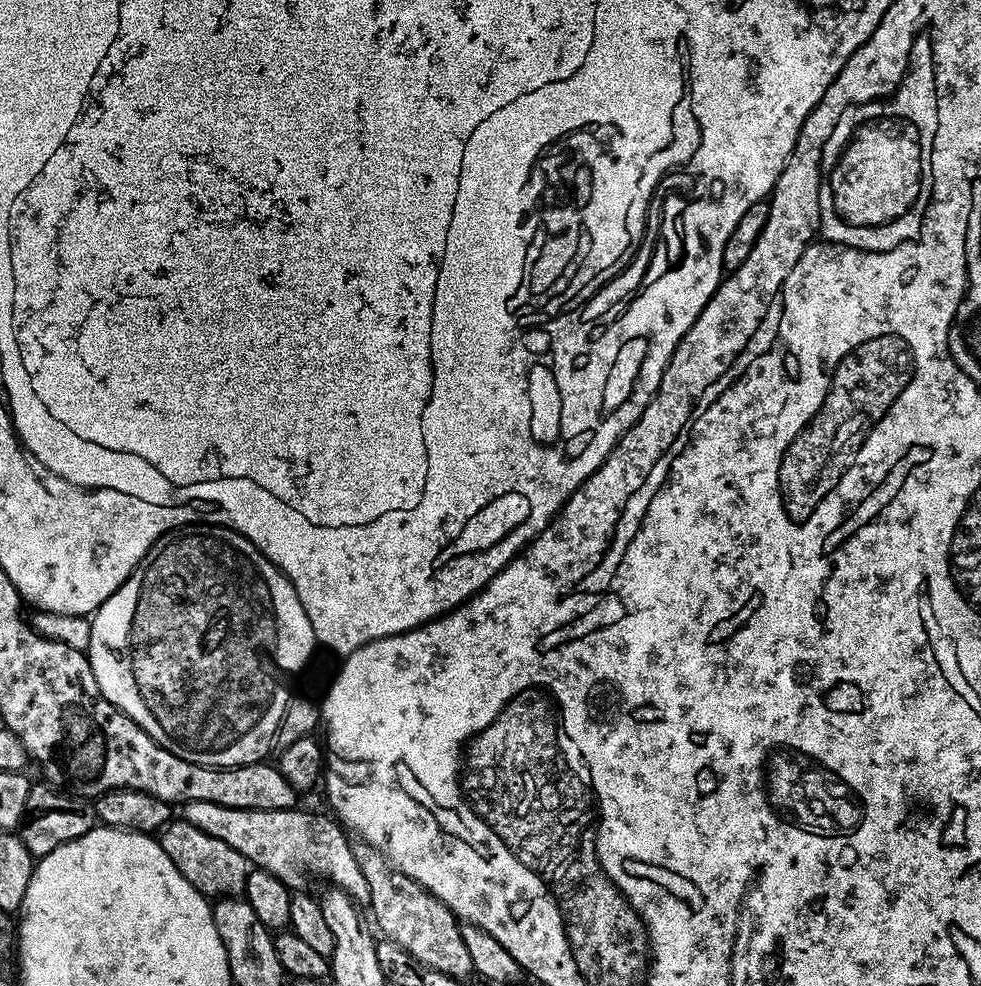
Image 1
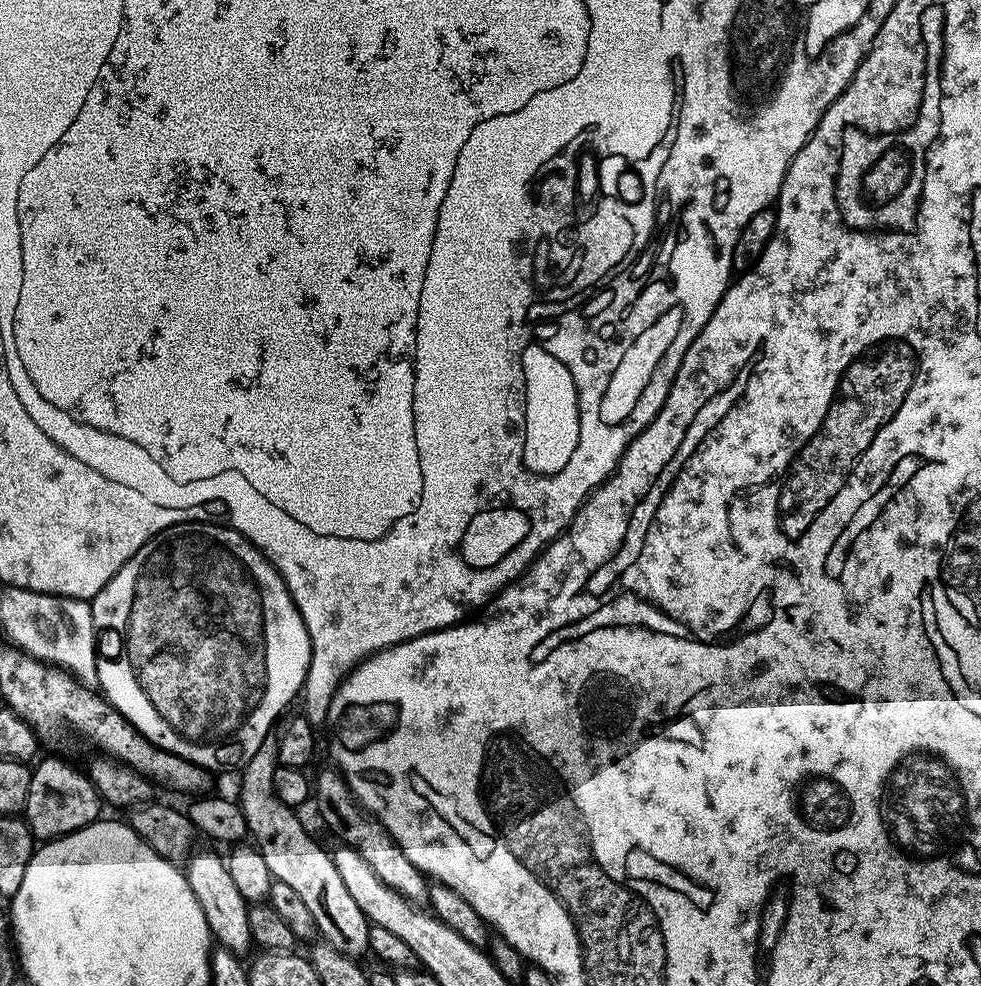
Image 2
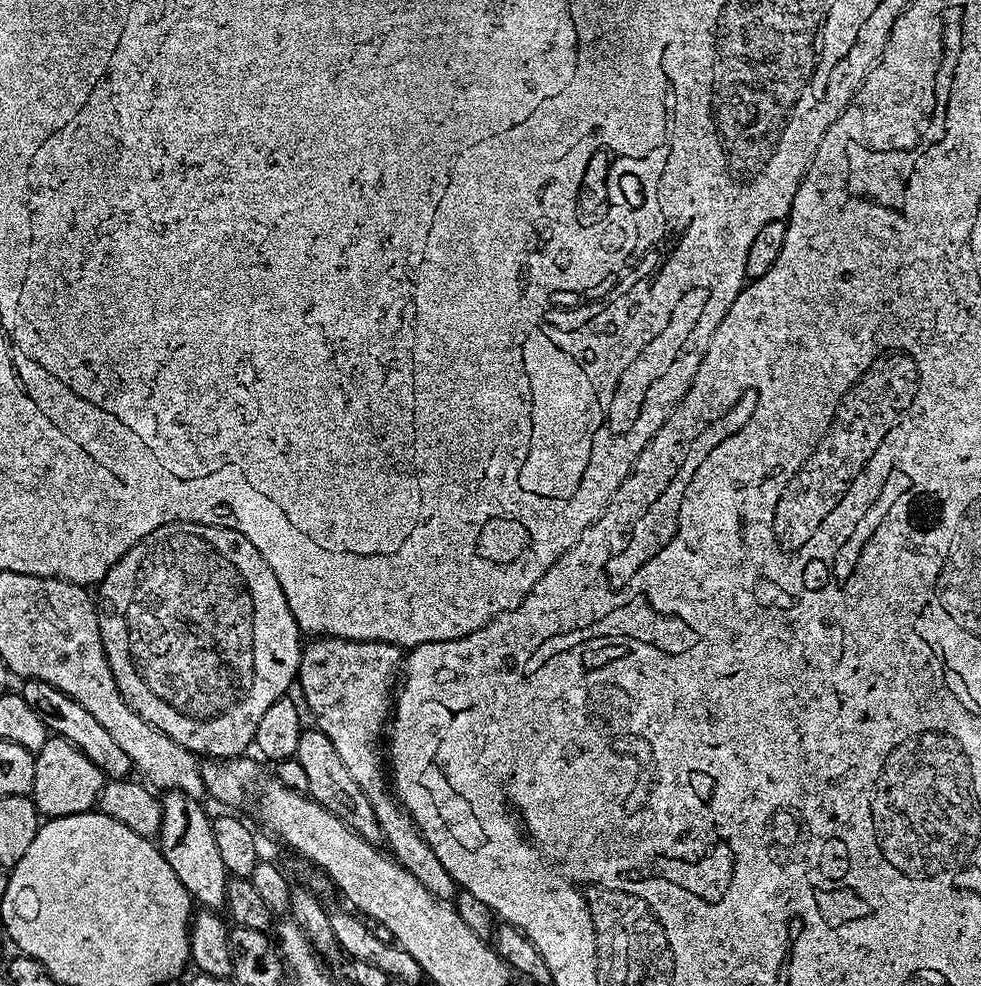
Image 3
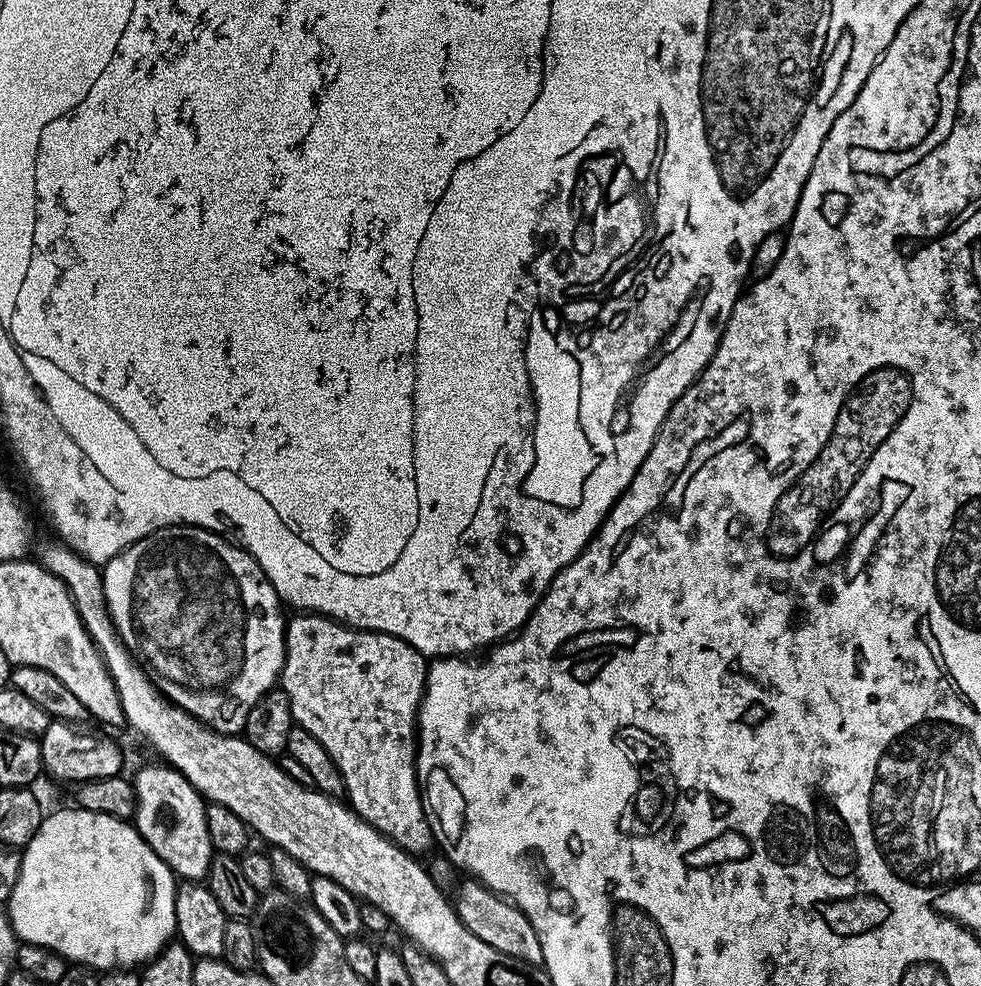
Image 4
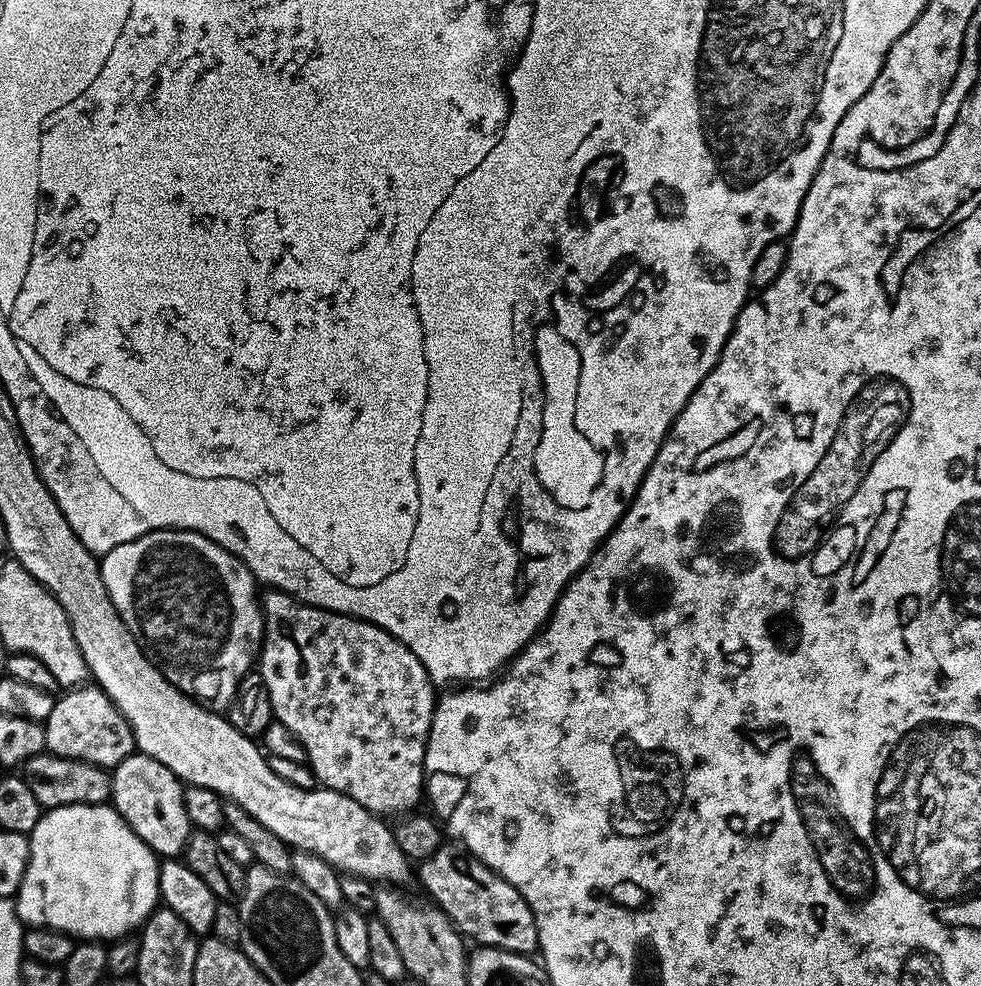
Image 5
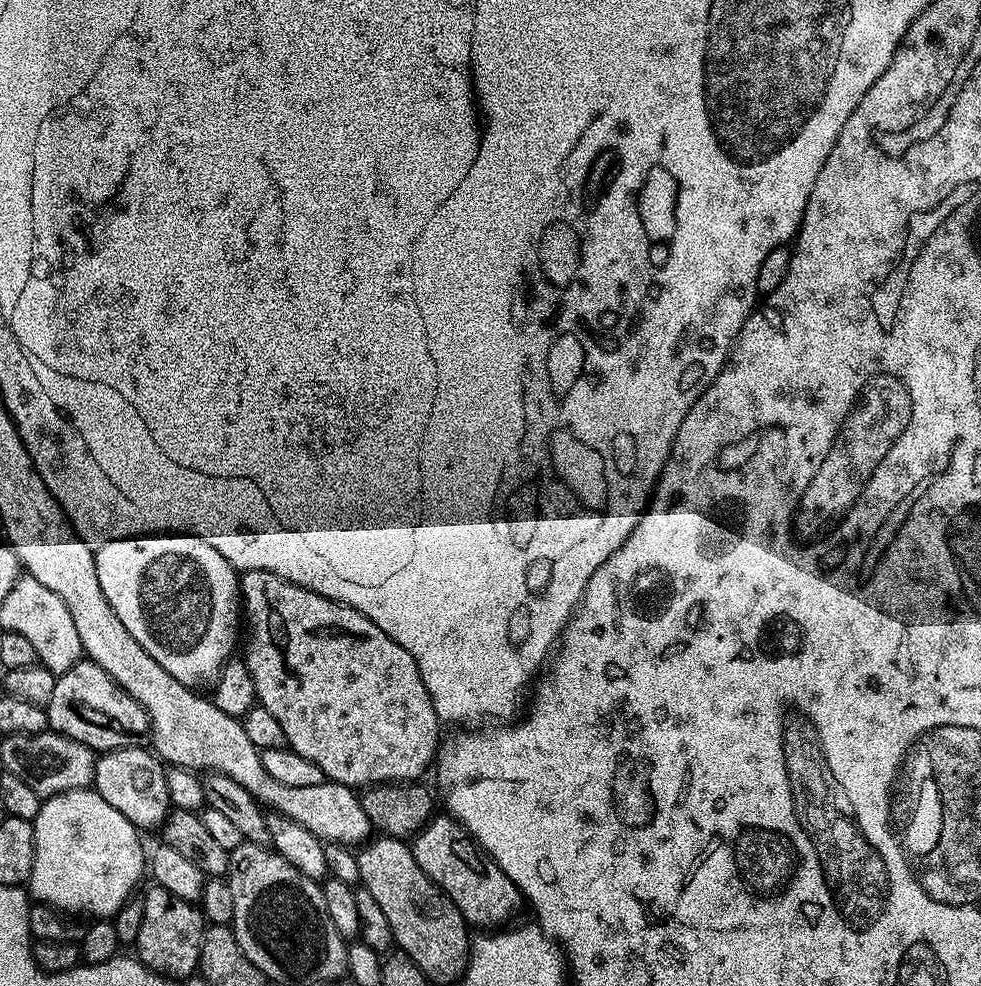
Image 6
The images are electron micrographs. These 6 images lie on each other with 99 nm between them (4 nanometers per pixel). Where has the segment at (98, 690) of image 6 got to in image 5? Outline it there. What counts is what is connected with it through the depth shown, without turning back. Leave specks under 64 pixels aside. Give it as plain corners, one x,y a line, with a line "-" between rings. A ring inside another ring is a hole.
85,683
63,694
64,697
61,695
57,699
54,710
50,710
50,718
43,721
44,746
51,755
90,762
111,770
137,751
134,734
126,718
95,683

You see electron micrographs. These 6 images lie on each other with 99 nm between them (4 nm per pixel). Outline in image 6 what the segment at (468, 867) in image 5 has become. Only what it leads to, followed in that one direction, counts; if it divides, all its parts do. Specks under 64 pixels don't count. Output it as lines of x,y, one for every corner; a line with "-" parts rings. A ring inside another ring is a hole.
433,815
425,827
416,833
410,847
418,866
422,866
424,873
452,899
473,929
499,929
511,921
508,919
522,905
521,894
514,882
510,882
508,875
472,839
468,829
452,816

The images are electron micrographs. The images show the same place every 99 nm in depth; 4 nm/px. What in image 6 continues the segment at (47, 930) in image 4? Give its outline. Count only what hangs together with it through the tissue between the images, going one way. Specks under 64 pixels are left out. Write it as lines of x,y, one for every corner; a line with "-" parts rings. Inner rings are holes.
85,790
82,792
63,792
57,796
49,796
41,803
40,812
36,815
34,821
34,838
36,839
36,853
34,854
34,870
32,876
28,879
27,887
30,889
30,896
33,901
41,904
49,904
55,908
63,908
65,912
73,914
85,914
89,912
92,918
112,918
115,917
116,911
124,905
133,895
136,883
140,880
140,875
146,872
146,848
140,845
141,833
134,825
127,820
106,798
102,798
95,790

